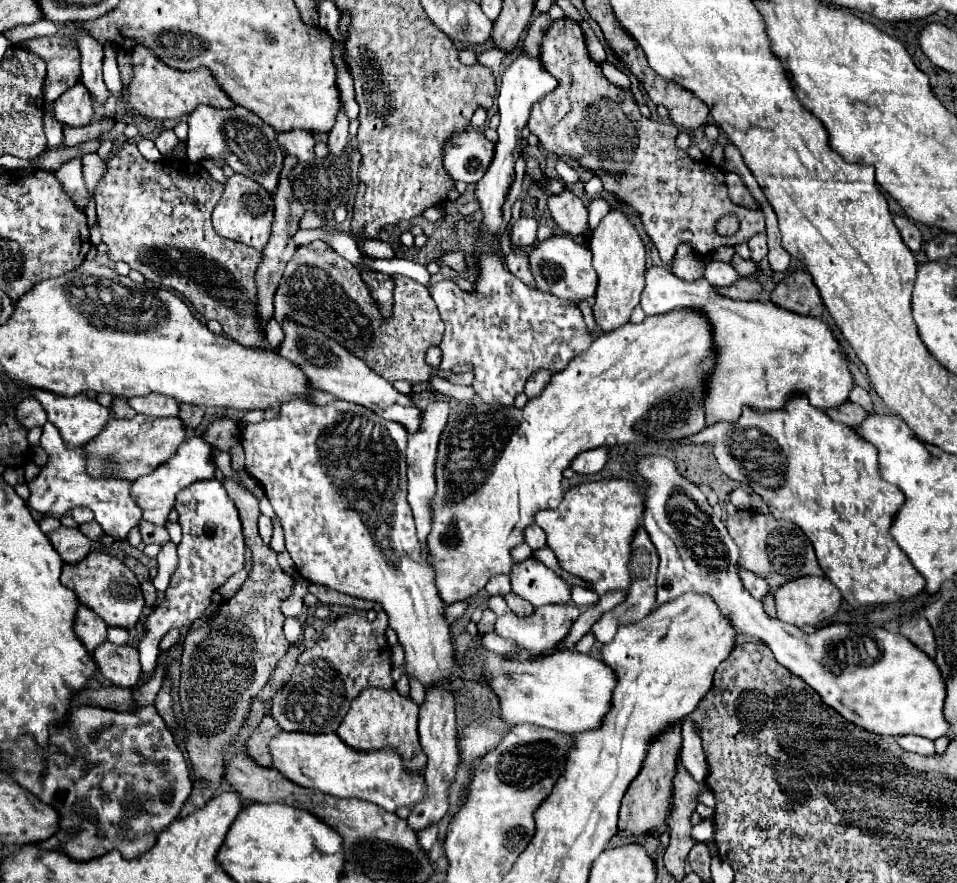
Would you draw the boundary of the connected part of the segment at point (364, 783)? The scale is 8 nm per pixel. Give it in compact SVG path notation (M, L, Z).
M280 732L270 740L272 766L294 780L294 784L320 790L336 798L360 798L372 802L388 812L396 812L398 806L414 806L426 794L422 774L408 774L402 768L402 758L392 750L360 752L346 746L336 734L304 734L304 732Z

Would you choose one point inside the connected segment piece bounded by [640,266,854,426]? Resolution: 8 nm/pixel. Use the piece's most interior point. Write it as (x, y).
(765, 355)

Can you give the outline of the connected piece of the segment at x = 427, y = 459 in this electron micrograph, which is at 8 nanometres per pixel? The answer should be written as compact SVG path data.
M438 398L432 404L428 404L424 412L424 420L420 422L420 428L416 436L408 434L408 448L406 448L406 460L408 460L408 504L414 512L414 522L418 528L418 538L426 548L426 536L432 524L432 514L430 514L430 500L436 492L436 482L434 482L434 462L436 462L436 450L438 450L438 440L442 434L442 428L446 426L448 412L450 412L450 400L448 398Z

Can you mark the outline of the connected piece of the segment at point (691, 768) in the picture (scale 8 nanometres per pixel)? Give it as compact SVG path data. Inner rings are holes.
M684 720L682 724L682 748L680 748L680 762L688 770L690 776L694 776L696 782L704 782L708 774L706 758L702 752L702 740L692 728L692 722Z

